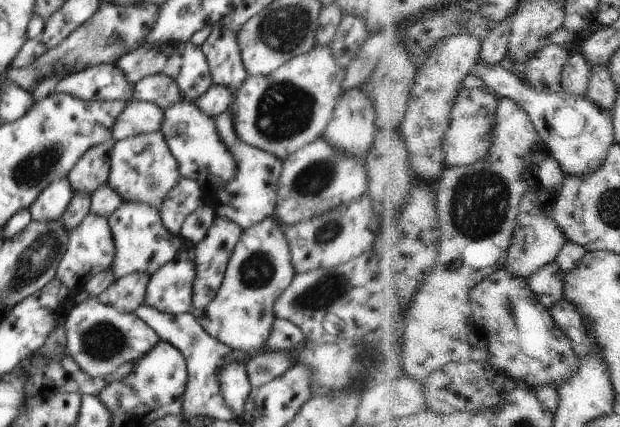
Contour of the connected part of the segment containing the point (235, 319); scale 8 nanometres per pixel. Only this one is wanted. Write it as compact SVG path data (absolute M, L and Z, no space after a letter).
M273 216L243 230L216 297L204 309L192 311L208 335L246 357L265 347L274 325L274 303L296 275L282 226Z

